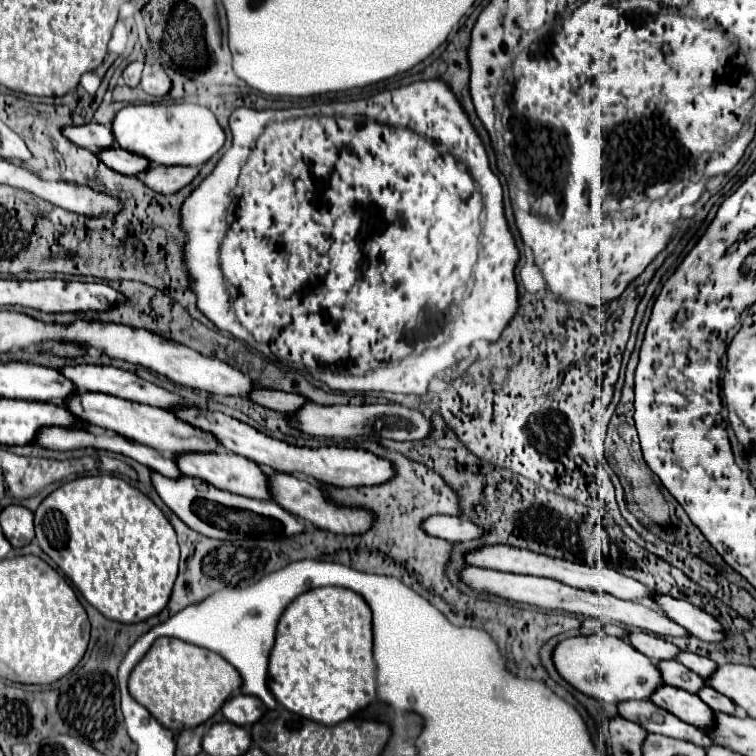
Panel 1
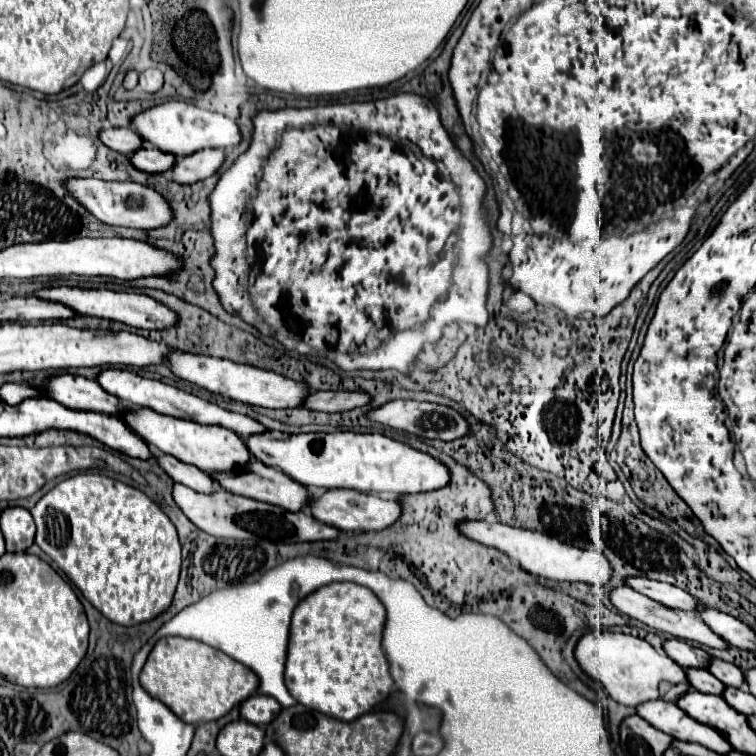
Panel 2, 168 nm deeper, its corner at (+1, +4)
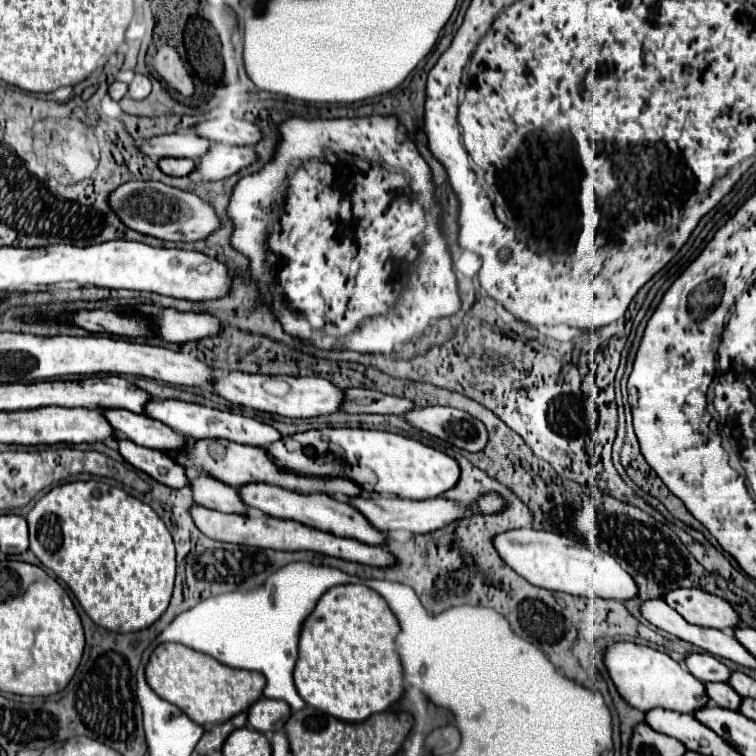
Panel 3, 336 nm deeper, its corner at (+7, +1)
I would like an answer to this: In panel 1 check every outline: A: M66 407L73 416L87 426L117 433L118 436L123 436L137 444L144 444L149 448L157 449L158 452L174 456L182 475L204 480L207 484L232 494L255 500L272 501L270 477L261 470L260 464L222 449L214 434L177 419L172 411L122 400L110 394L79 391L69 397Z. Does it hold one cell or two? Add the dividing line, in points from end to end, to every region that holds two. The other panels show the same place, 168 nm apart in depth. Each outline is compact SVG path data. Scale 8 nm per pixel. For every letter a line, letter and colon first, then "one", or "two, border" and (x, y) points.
A: two, border (221, 448), (213, 452), (185, 452), (174, 457)

